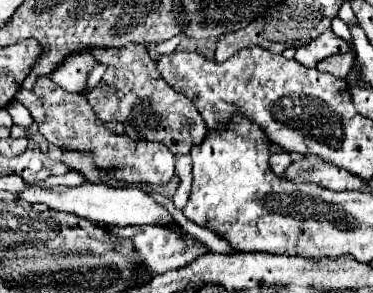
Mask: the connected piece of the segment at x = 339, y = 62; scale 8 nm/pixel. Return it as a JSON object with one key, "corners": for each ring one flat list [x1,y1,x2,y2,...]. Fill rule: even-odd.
{"corners":[[343,53,343,55,325,57,325,59,321,59,317,63,317,69,319,71,329,71,335,77,345,77,349,73,349,69,351,69,351,55]]}

